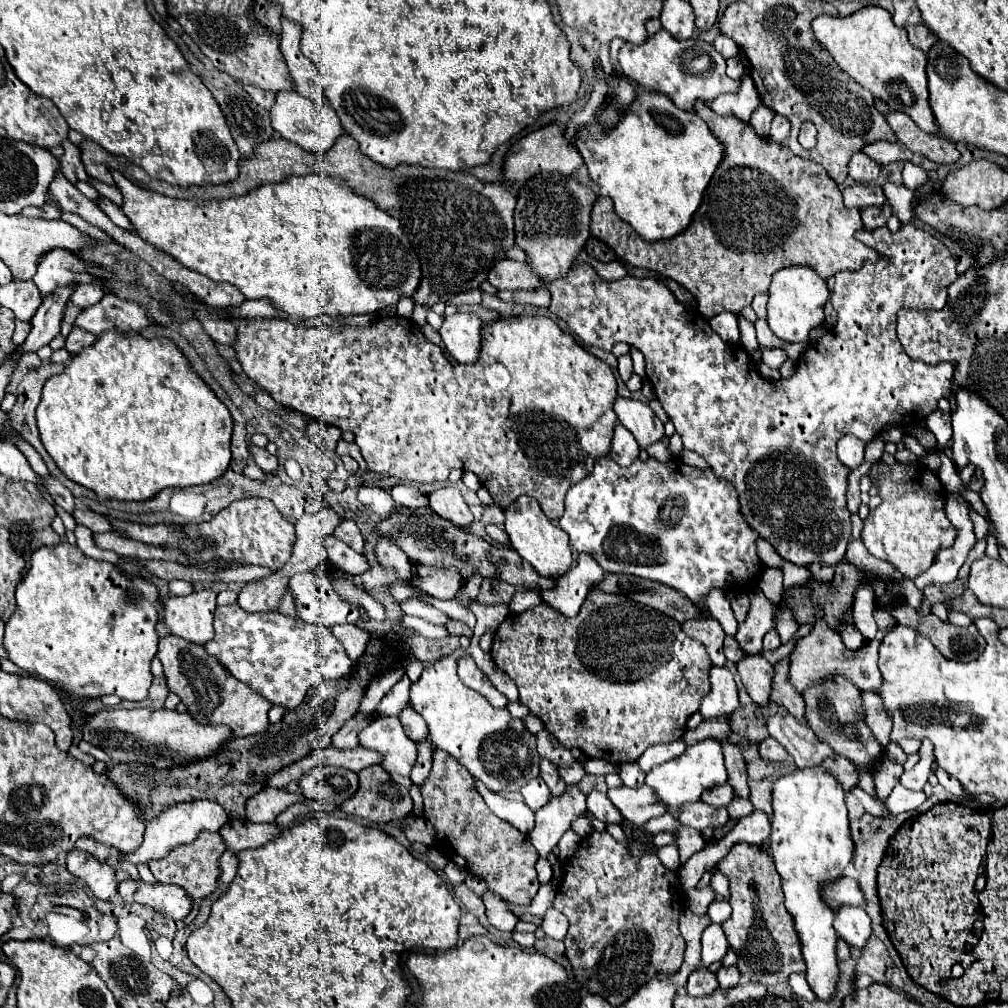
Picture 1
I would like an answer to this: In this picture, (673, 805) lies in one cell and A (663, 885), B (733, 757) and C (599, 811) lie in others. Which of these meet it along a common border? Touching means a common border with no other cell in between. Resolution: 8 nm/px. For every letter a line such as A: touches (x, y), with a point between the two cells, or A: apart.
A: apart
B: touches (724, 762)
C: apart

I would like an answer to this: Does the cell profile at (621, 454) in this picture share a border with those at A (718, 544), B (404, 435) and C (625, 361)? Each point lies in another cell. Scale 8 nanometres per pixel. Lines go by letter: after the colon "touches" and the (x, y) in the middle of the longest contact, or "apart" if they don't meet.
A: touches (619, 464)
B: touches (612, 438)
C: apart

